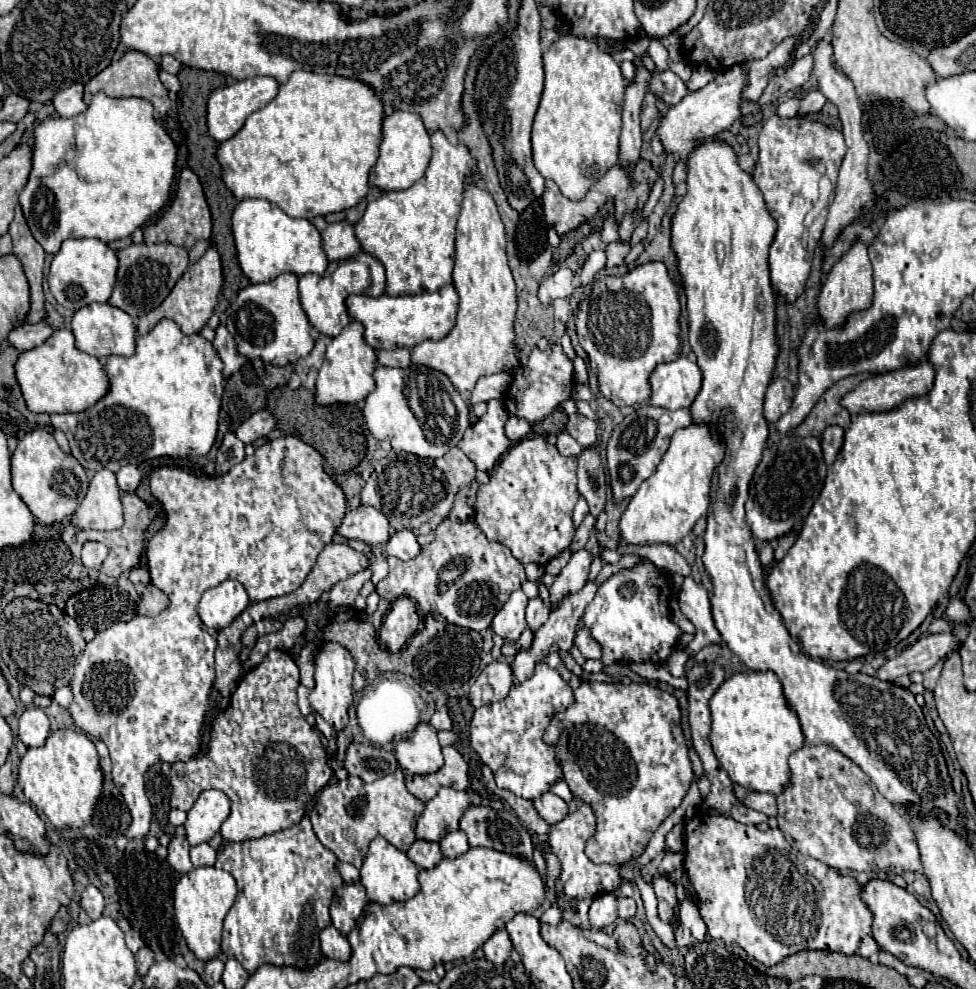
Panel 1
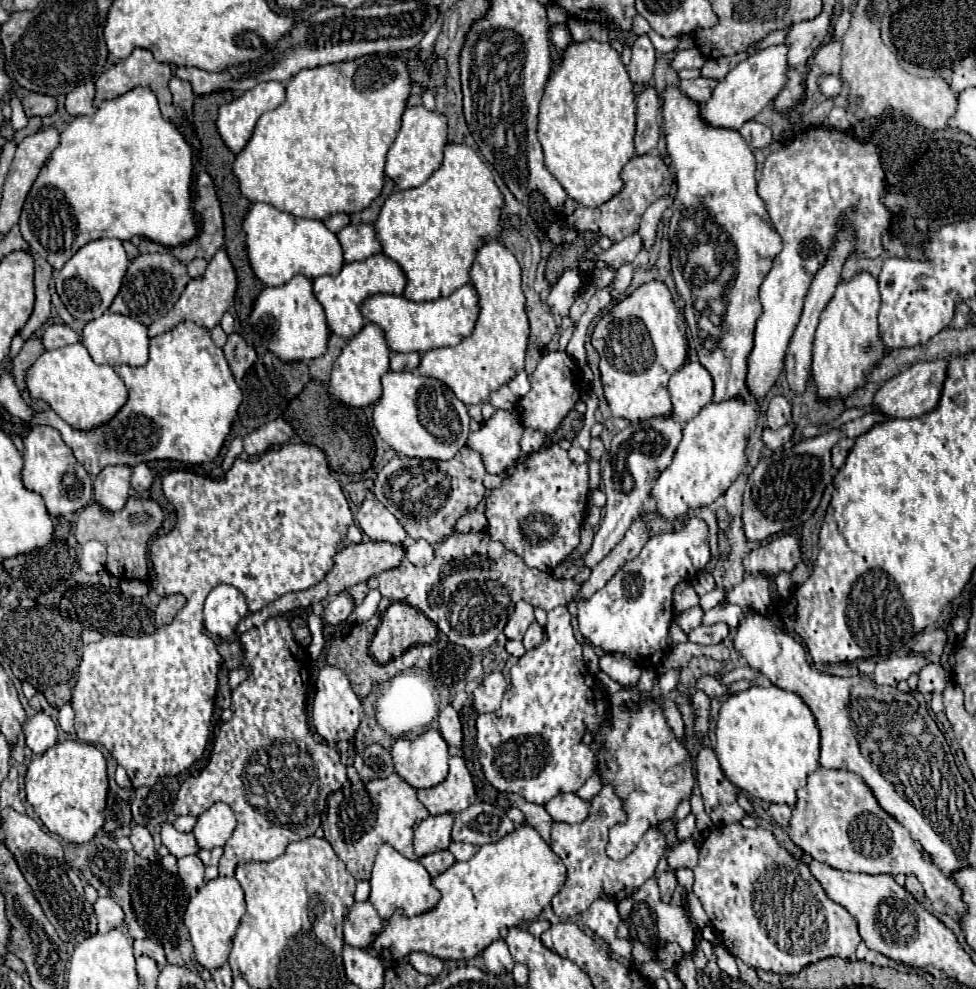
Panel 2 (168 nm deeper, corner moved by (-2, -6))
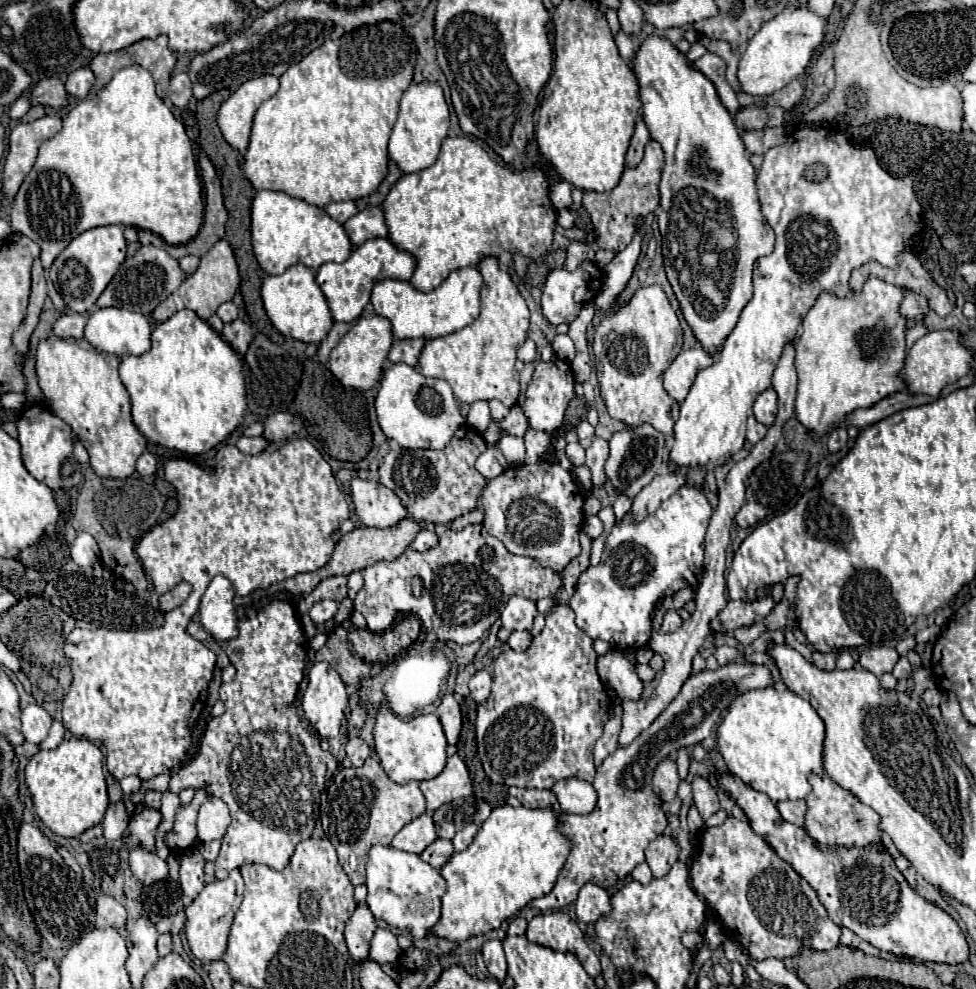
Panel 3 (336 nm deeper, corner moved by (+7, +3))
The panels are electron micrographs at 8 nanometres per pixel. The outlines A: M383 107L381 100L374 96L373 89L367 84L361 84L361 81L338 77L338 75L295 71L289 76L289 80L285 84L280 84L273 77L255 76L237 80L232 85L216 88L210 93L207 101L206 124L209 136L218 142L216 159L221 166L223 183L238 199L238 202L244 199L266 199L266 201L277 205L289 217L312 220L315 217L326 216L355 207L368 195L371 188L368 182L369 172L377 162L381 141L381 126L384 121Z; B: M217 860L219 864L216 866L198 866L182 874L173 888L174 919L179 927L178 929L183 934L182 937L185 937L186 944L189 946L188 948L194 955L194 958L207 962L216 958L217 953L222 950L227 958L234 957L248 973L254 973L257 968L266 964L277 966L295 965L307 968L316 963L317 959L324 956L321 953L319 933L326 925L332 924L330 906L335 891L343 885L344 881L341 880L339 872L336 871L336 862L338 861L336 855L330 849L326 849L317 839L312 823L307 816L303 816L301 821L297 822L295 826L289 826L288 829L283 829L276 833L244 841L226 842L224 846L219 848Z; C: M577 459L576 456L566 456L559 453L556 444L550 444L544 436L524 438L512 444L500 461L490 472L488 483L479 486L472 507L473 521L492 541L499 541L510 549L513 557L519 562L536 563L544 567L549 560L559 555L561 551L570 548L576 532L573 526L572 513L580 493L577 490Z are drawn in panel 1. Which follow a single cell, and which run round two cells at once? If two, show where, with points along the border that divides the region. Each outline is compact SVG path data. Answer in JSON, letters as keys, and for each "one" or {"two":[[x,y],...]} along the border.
{"A":{"two":[[280,84],[276,94],[268,102],[255,110],[236,132],[218,143]]},"B":{"two":[[218,865],[232,877],[237,889],[235,898],[223,918],[220,949]]},"C":"one"}

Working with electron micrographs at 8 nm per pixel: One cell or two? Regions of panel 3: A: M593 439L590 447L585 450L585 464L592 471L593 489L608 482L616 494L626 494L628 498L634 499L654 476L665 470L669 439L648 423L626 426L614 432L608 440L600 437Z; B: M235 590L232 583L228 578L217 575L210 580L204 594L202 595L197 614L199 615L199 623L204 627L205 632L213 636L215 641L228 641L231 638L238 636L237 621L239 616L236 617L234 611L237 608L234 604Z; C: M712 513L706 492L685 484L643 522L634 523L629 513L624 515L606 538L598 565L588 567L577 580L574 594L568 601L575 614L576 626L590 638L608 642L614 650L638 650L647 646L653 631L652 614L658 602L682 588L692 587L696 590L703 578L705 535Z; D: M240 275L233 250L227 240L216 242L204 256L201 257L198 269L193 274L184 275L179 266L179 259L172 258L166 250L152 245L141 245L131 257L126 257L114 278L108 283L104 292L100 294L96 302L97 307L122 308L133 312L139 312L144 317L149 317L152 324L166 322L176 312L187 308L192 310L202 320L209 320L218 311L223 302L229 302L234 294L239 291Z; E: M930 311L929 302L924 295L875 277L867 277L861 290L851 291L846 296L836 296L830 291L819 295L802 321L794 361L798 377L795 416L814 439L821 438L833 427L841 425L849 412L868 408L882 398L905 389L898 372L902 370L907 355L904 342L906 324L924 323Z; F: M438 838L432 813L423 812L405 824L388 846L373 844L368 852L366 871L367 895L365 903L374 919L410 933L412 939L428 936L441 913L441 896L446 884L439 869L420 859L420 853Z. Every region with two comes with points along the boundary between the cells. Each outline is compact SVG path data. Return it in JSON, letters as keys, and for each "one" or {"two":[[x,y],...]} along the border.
{"A":{"two":[[608,440],[608,452],[603,465],[607,481]]},"B":"one","C":"one","D":{"two":[[186,276],[175,290],[151,312],[150,317]]},"E":{"two":[[903,287],[898,311],[908,321]]},"F":{"two":[[389,845],[397,849],[419,854]]}}

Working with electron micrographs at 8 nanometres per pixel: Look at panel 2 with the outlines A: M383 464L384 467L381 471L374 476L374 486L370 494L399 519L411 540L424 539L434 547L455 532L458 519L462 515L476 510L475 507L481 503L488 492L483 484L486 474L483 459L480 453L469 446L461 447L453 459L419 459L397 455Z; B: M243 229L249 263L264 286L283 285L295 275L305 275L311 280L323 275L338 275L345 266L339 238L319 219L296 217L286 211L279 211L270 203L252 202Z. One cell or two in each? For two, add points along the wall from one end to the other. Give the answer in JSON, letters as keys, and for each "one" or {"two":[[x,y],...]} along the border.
{"A":"one","B":"one"}

